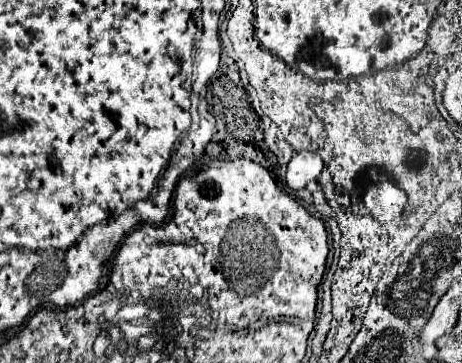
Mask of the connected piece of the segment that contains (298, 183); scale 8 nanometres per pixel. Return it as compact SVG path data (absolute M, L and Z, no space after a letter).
M298 151L288 163L286 183L294 191L304 189L310 181L318 179L320 171L322 171L322 159L320 159L318 153L314 153L314 151Z

